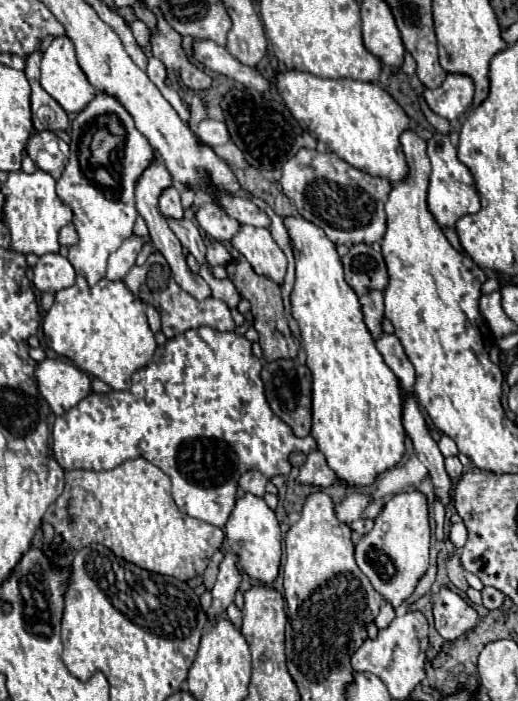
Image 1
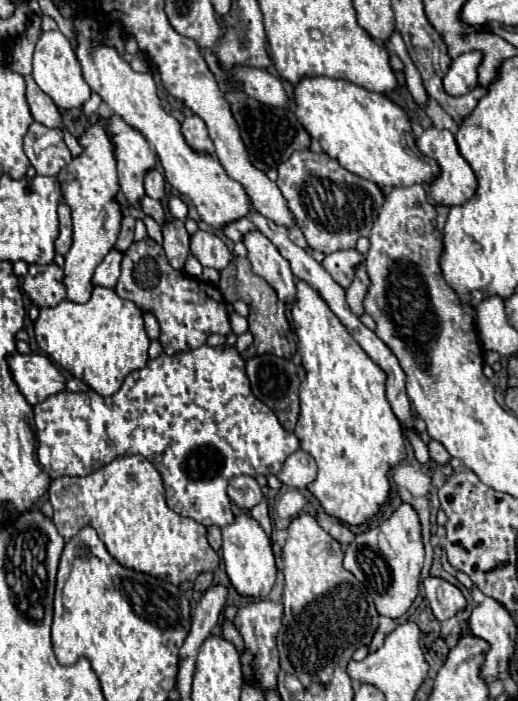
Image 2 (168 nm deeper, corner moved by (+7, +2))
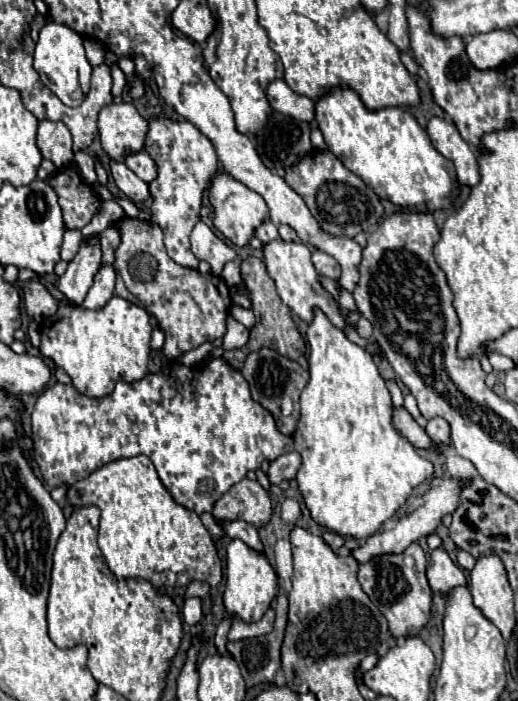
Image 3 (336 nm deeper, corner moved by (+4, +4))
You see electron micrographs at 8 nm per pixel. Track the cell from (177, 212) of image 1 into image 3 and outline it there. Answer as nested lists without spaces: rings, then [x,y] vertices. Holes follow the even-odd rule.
[[[147,151],[127,153],[125,165],[127,165],[139,179],[143,179],[145,183],[149,183],[149,181],[153,181],[153,179],[157,177],[157,167],[155,167],[155,163],[151,161],[151,157],[149,157]]]

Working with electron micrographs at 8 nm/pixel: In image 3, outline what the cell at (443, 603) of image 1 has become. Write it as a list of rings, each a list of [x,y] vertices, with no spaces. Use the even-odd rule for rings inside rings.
[[[439,547],[431,553],[431,561],[427,565],[427,579],[433,591],[447,593],[457,585],[465,585],[465,575],[459,565],[453,563],[445,547]]]

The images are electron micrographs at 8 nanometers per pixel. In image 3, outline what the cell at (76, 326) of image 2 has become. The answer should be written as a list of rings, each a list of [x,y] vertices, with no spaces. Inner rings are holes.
[[[113,295],[99,311],[59,305],[57,315],[47,317],[40,325],[39,351],[71,377],[71,383],[79,393],[87,397],[105,397],[113,391],[117,381],[133,383],[147,375],[151,331],[151,317],[143,307]]]

